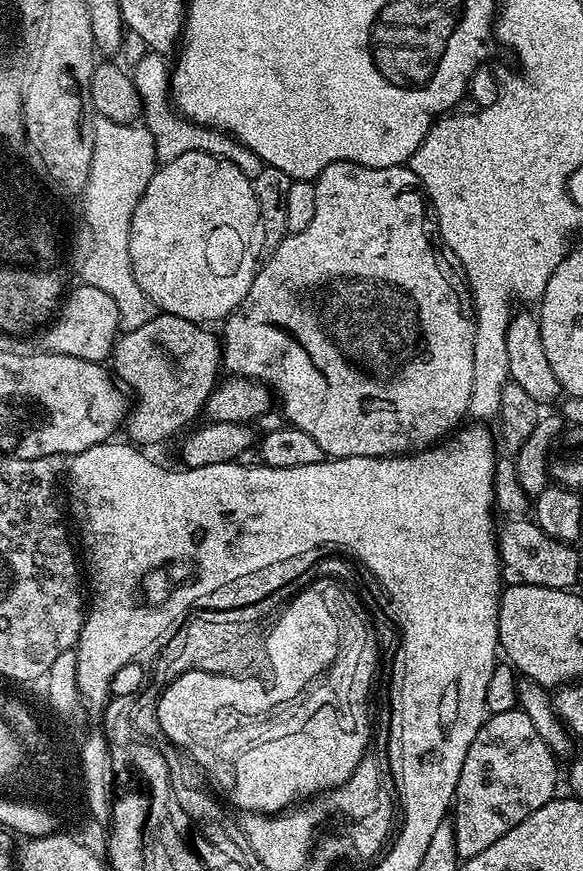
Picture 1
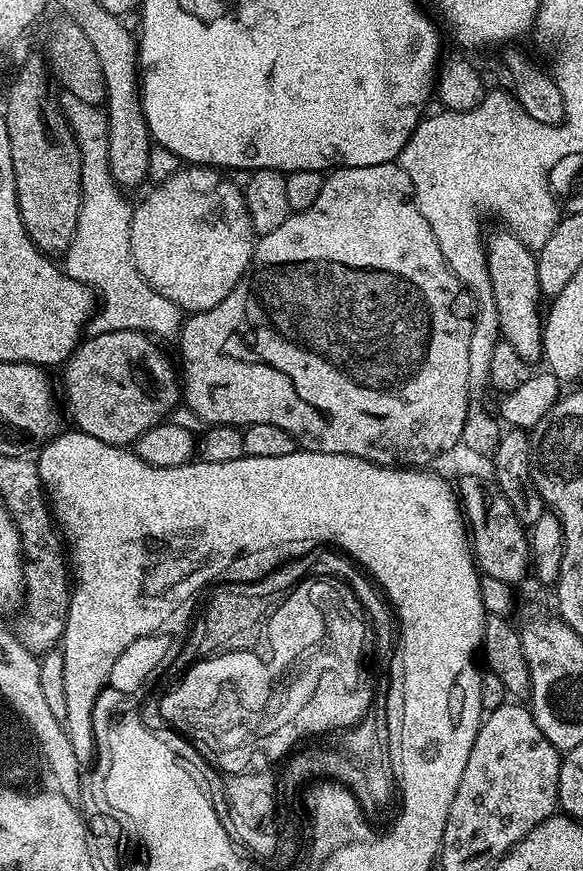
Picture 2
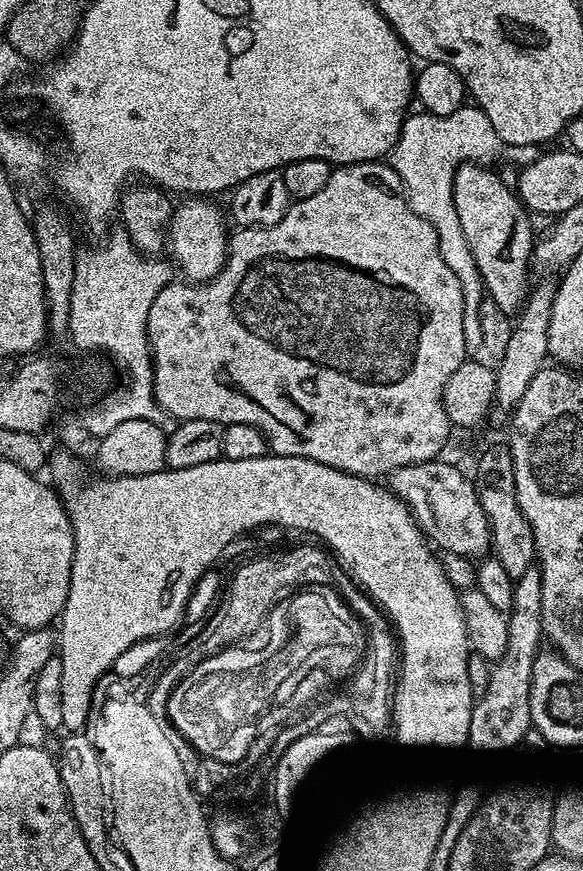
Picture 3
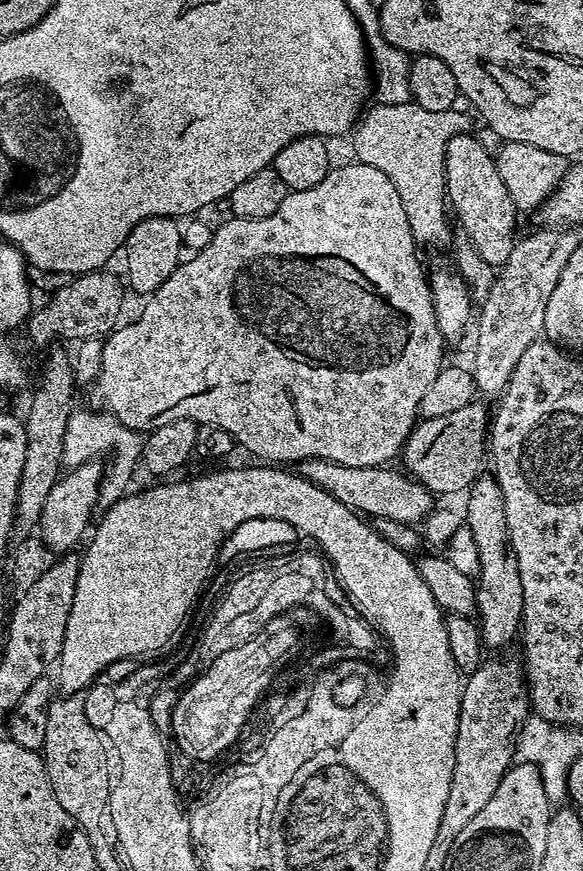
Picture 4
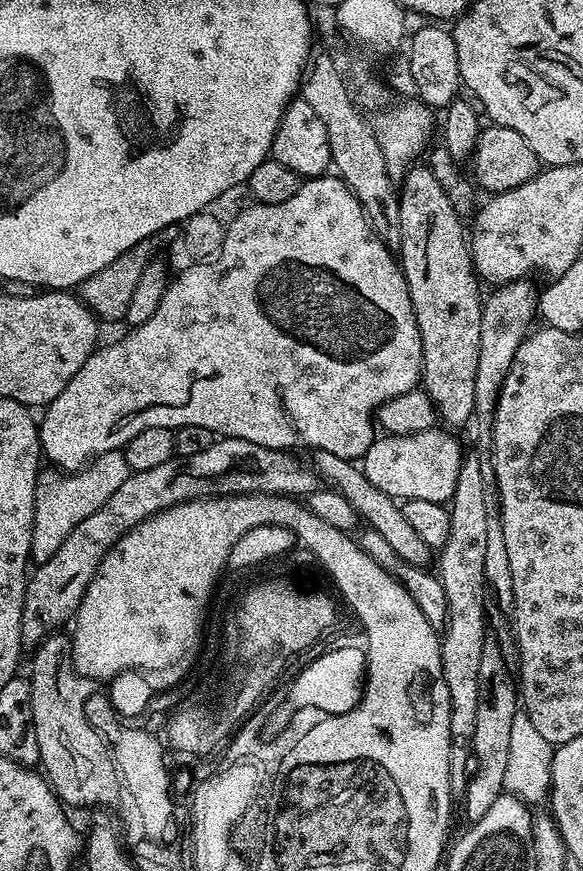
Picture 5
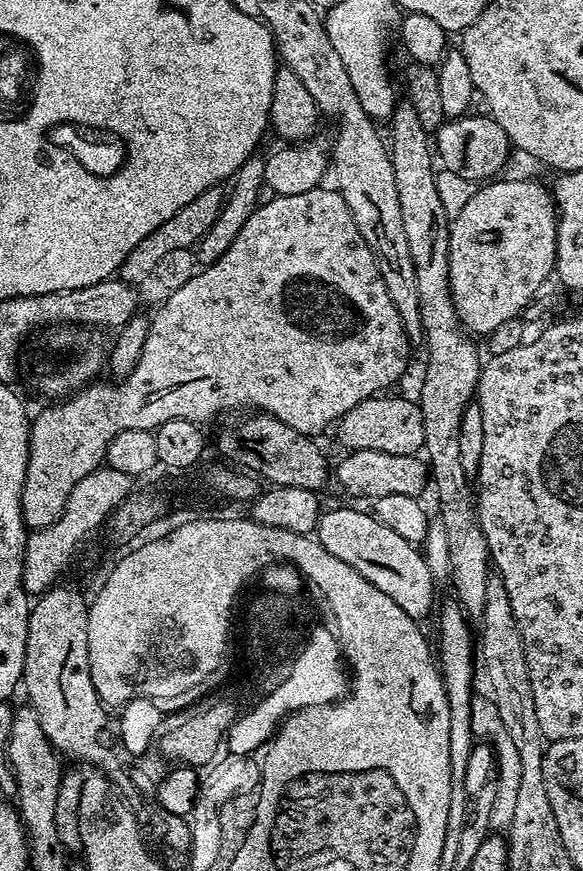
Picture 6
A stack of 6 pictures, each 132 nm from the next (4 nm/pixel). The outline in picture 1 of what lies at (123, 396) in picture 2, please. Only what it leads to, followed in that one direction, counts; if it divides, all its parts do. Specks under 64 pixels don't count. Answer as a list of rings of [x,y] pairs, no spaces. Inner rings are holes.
[[[169,312],[155,315],[141,319],[137,323],[141,324],[130,329],[125,336],[123,333],[117,339],[110,357],[110,368],[115,379],[127,389],[132,399],[126,417],[126,429],[128,428],[129,436],[127,439],[136,446],[160,444],[163,440],[170,439],[175,432],[183,433],[193,423],[191,420],[199,412],[201,415],[205,411],[208,396],[218,384],[216,375],[222,372],[222,340],[217,333],[215,336],[211,332],[211,327],[178,318]]]

